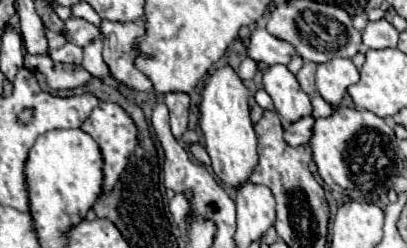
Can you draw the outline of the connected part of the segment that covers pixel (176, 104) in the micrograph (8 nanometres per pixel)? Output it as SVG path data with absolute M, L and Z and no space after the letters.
M166 94L164 104L170 110L170 126L176 140L182 138L182 134L188 128L188 110L190 110L190 98L188 94Z

